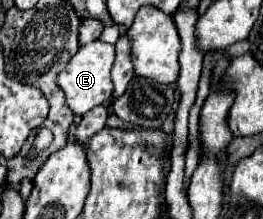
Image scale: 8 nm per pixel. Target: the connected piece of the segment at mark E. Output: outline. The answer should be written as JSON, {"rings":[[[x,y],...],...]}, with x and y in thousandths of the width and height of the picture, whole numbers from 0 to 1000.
{"rings":[[[369,178],[354,196],[316,205],[300,224],[300,242],[278,251],[262,297],[224,333],[217,388],[247,416],[255,479],[285,525],[323,525],[338,498],[354,498],[369,479],[399,479],[422,461],[430,370],[422,370],[414,333],[430,306],[430,269],[437,269],[437,215]]]}

